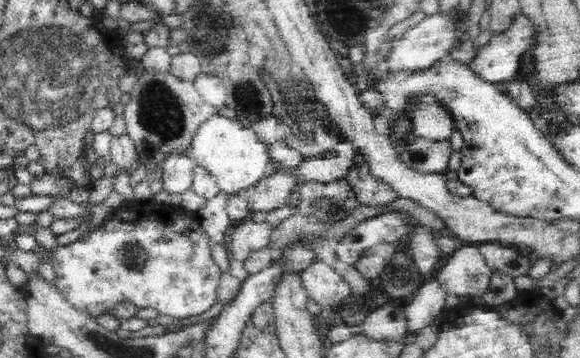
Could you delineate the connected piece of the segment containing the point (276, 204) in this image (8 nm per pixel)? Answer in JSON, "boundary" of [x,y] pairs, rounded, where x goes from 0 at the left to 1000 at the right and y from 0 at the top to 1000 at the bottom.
{"boundary":[[[469,483],[457,503],[450,503],[440,525],[419,539],[426,559],[428,587],[462,595],[490,575],[490,561],[510,520],[510,492],[498,483]]]}

